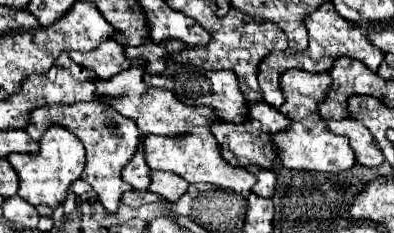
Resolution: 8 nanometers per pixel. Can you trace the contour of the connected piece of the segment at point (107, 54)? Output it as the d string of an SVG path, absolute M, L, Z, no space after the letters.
M109 40L109 44L103 44L101 48L97 48L97 52L69 52L69 56L93 70L101 80L109 80L111 76L131 68L131 66L141 66L145 68L145 60L143 58L135 58L135 60L129 60L125 56L125 50L121 44L117 44L115 40Z

